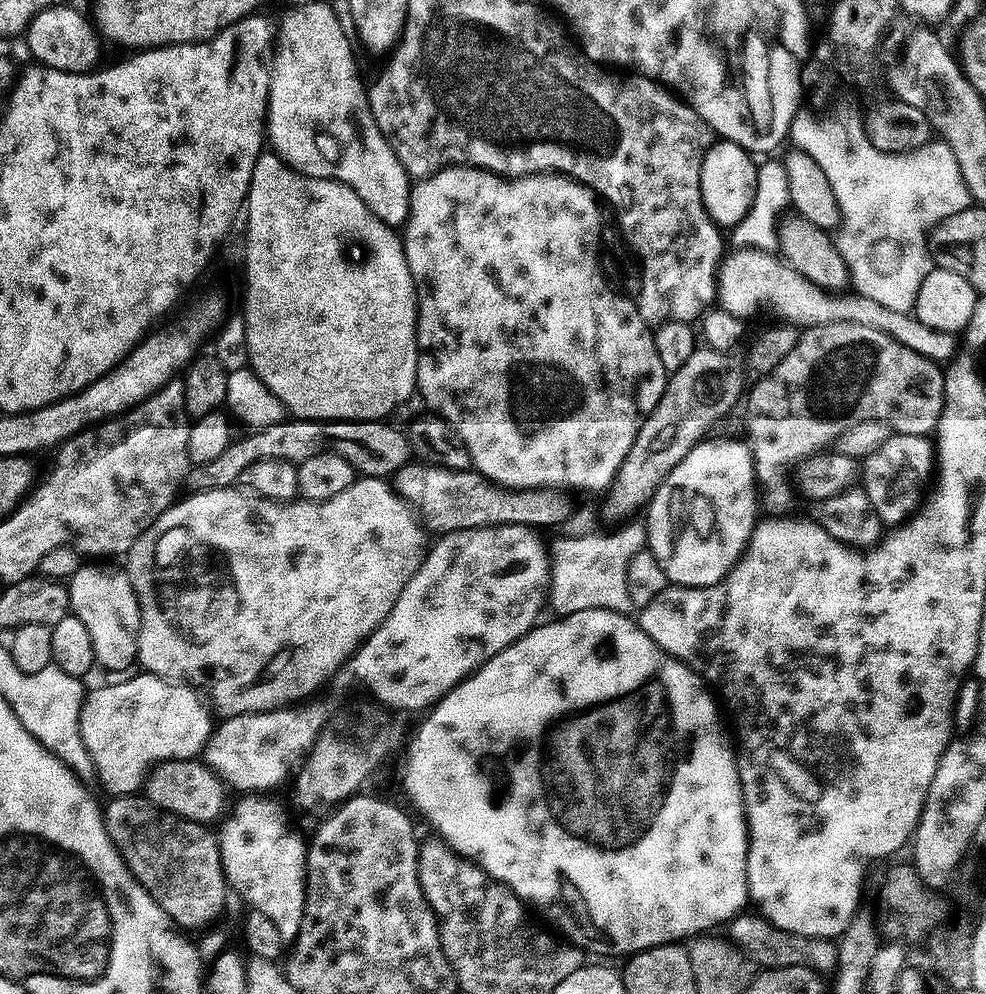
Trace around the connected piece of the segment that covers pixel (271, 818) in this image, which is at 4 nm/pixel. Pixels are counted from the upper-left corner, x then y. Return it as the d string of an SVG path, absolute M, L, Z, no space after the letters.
M244 794L239 798L232 816L223 817L224 825L218 828L220 841L220 860L224 864L224 879L229 889L236 892L249 905L249 909L266 914L274 926L278 926L281 941L295 941L300 933L300 923L304 920L304 885L308 878L308 844L306 836L298 829L292 828L288 821L288 812L280 808L276 800L271 800L268 794Z

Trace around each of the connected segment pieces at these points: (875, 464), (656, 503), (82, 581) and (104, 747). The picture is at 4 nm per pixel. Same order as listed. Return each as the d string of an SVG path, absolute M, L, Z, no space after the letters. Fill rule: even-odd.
M897 435L892 439L896 440L886 441L878 454L872 454L865 458L864 464L862 460L862 474L864 470L864 483L862 484L873 505L884 504L886 509L891 510L892 517L904 520L911 517L923 501L926 490L924 486L927 480L929 483L934 470L934 448L931 443L916 447L918 440L915 436ZM902 466L902 470L893 478L889 492L886 485L876 484L876 480L890 479Z
M724 444L719 448L718 445L706 446L701 445L686 454L686 458L670 475L660 483L659 490L652 495L652 501L648 503L646 509L646 548L651 552L652 557L662 566L665 577L673 585L681 588L709 588L719 584L721 580L728 577L733 566L739 562L740 557L744 554L744 549L748 547L748 539L752 537L752 531L756 529L758 515L756 516L756 492L758 493L758 481L756 478L756 465L752 462L752 452L747 446L736 446L734 444Z
M88 562L85 568L80 568L72 576L72 581L67 581L69 592L69 602L71 611L84 623L86 630L92 639L94 646L94 654L96 655L96 664L104 667L108 672L120 672L116 674L124 674L131 664L137 663L136 655L136 639L140 636L140 603L136 597L136 590L127 571L116 568L103 568L103 563Z
M141 671L139 675L117 679L120 680L117 684L108 684L105 688L94 689L93 692L91 689L81 706L81 740L93 760L95 779L100 780L109 797L139 793L147 781L148 773L157 764L165 764L168 760L191 760L199 757L214 731L213 713L195 687L166 676L156 676L153 672Z

